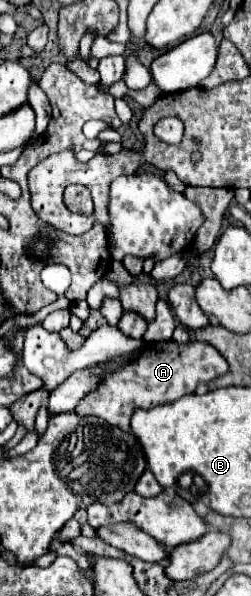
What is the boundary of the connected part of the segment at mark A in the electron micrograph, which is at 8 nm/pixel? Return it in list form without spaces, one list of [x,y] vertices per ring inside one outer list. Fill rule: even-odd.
[[[173,340],[157,342],[157,344],[151,342],[143,346],[137,360],[133,360],[119,372],[107,374],[101,382],[101,388],[79,402],[77,414],[99,416],[109,424],[121,428],[123,432],[129,432],[131,430],[129,422],[137,408],[149,410],[153,406],[175,402],[181,396],[193,394],[199,382],[211,382],[223,376],[223,372],[229,372],[229,364],[223,360],[219,350],[215,350],[211,344],[189,342],[181,346]]]

